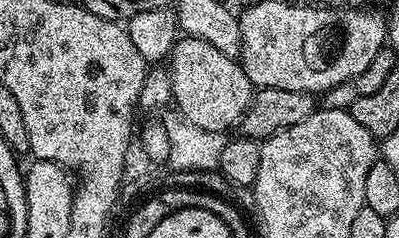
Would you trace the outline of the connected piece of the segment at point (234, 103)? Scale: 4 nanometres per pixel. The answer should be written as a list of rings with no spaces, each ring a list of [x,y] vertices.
[[[183,35],[174,43],[168,57],[168,71],[170,73],[170,81],[172,82],[172,104],[178,107],[180,116],[192,122],[193,125],[200,126],[201,129],[229,133],[229,128],[241,125],[242,115],[250,108],[250,101],[256,95],[254,83],[248,78],[248,74],[244,74],[241,63],[235,57],[228,54],[220,54],[220,50],[216,50],[216,46],[204,42],[200,38],[192,38]]]

